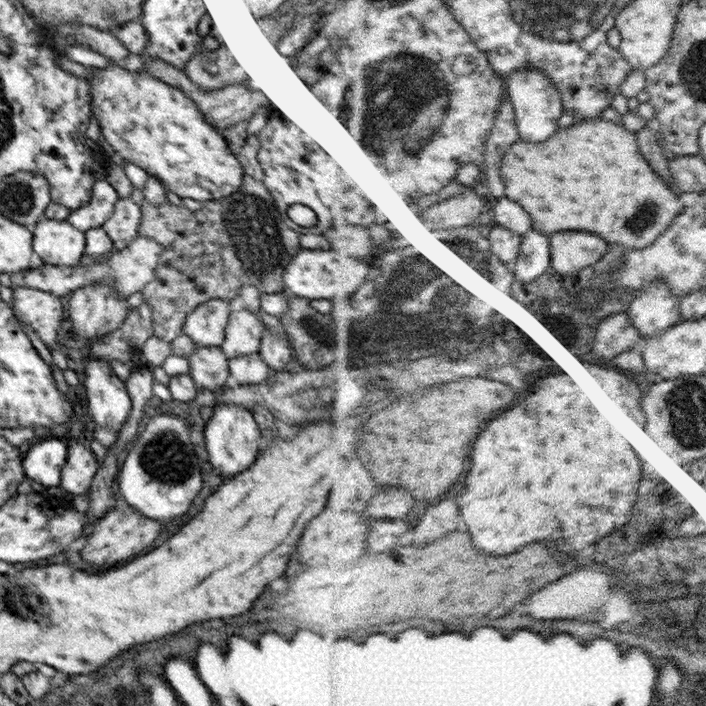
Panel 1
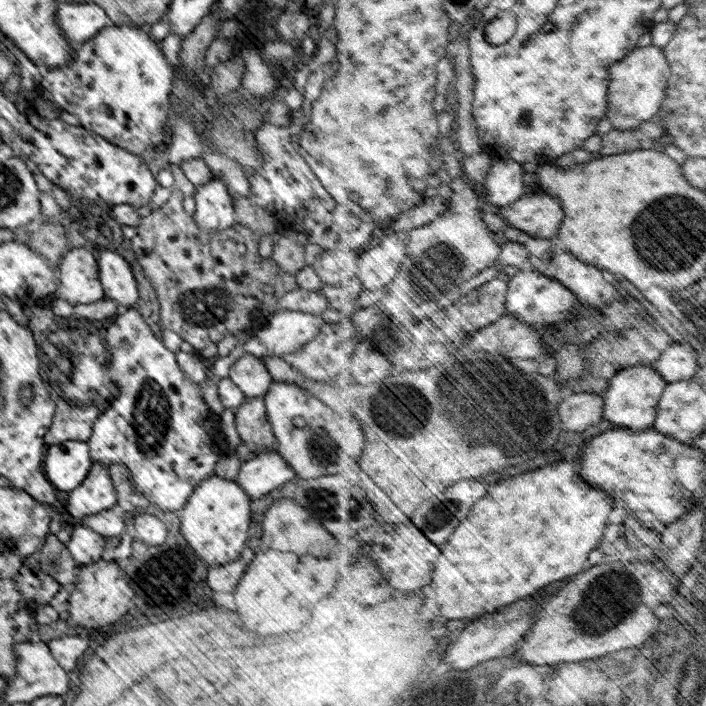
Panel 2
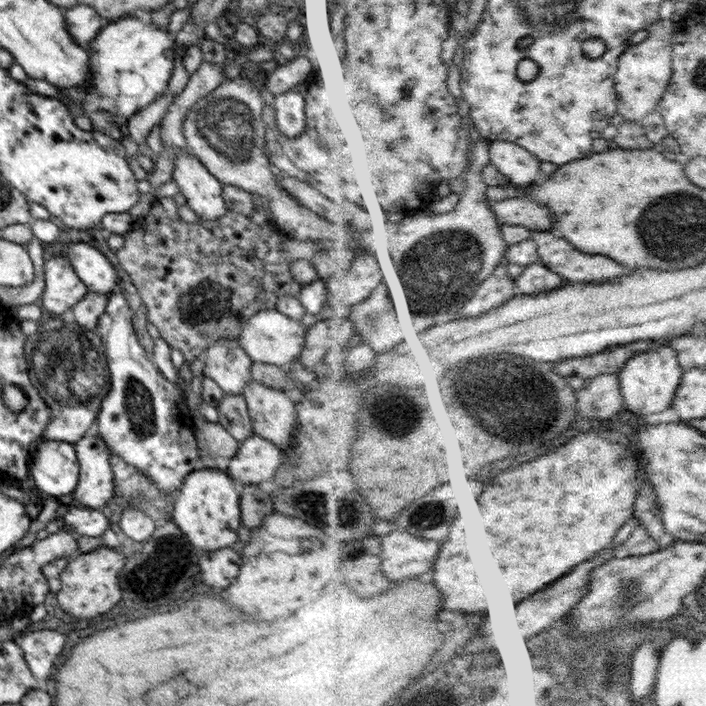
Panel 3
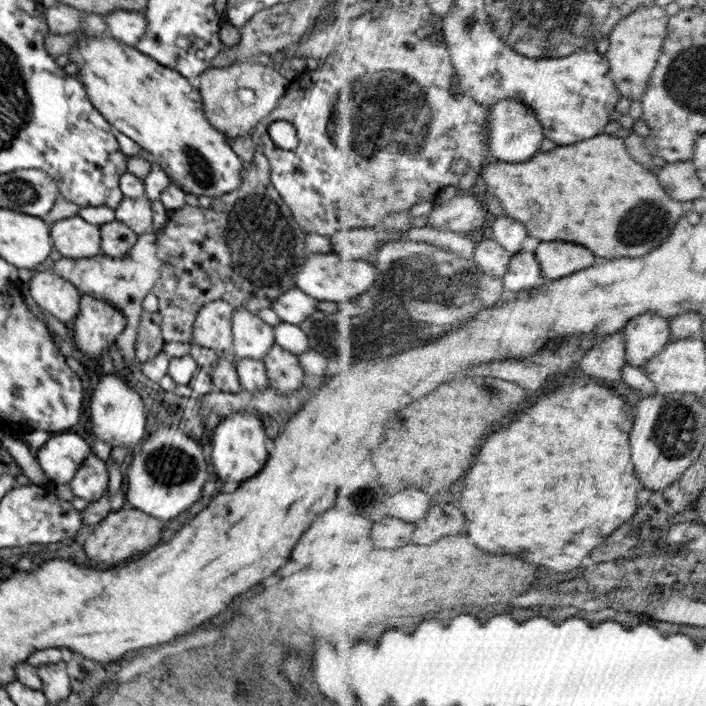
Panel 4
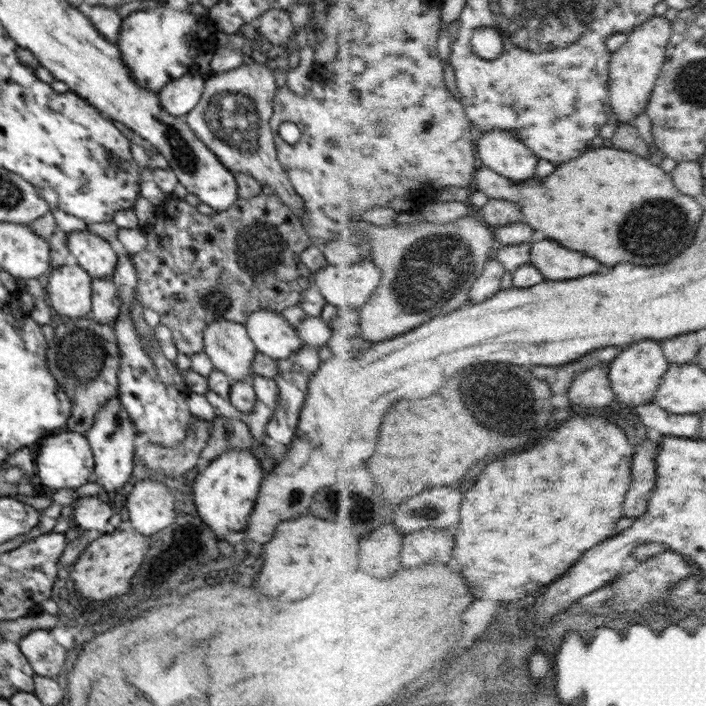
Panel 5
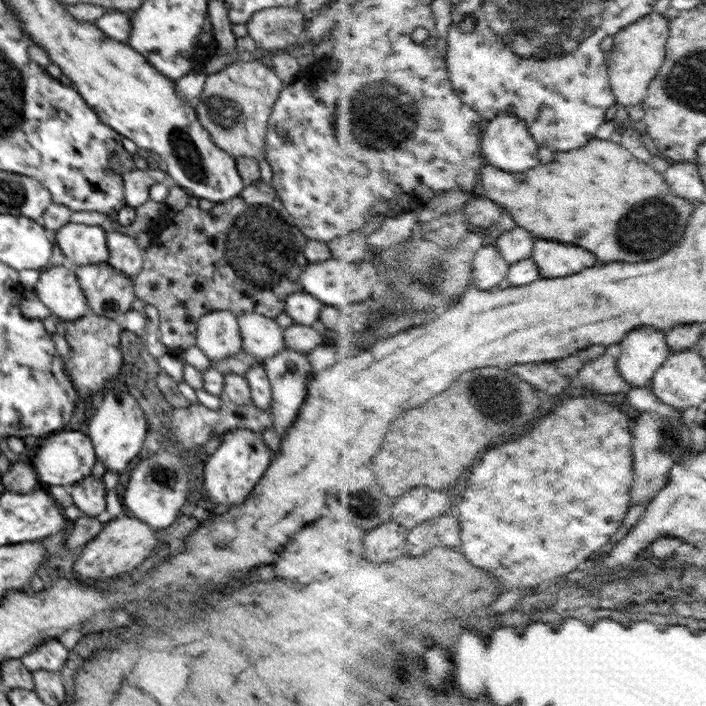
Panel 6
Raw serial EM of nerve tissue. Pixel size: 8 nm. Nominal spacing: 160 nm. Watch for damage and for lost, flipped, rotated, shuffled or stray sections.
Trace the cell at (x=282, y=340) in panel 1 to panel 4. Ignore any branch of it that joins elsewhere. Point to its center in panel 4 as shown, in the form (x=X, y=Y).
(x=285, y=374)

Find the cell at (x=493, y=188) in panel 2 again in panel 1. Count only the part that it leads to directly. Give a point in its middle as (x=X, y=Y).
(x=539, y=104)

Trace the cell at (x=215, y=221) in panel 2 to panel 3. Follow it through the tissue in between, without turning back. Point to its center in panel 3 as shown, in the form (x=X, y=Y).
(x=203, y=191)

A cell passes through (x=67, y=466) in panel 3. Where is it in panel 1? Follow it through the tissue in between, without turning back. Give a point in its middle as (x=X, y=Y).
(x=44, y=462)

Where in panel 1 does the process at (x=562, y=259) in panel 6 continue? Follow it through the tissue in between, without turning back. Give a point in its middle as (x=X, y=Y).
(x=571, y=251)

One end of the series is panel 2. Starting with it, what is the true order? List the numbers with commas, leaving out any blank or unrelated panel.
2, 3, 5, 6, 4, 1

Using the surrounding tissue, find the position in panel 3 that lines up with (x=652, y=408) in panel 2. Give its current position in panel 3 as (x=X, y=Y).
(x=667, y=404)

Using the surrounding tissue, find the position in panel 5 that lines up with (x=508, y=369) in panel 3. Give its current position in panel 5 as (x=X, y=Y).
(x=501, y=371)

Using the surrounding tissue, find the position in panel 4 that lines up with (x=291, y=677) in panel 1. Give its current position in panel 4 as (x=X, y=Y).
(x=301, y=668)

